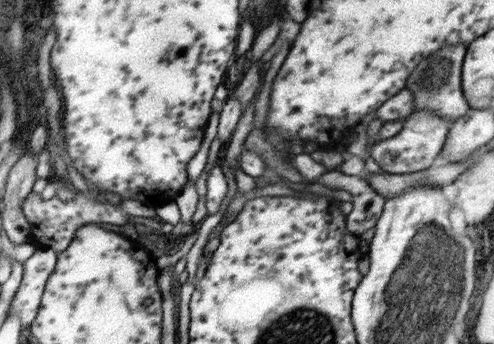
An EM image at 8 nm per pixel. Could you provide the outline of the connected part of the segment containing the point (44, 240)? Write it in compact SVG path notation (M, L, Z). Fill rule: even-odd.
M31 192L27 200L23 202L23 208L28 222L31 223L32 232L29 236L31 244L37 248L51 248L55 252L61 252L67 248L75 230L81 225L107 223L121 226L128 222L130 216L156 218L154 208L145 206L137 200L123 200L121 204L101 204L95 200L95 196L82 192L73 193L73 198L69 201L62 201L55 196L43 200L39 193Z

